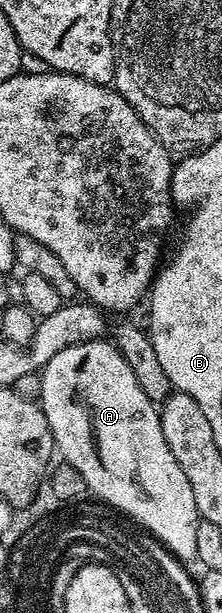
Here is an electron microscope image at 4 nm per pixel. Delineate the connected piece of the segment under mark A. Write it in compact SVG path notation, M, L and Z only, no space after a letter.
M90 339L87 343L76 343L67 349L63 349L59 353L55 353L53 357L47 360L45 366L39 371L39 406L41 414L45 416L45 423L49 427L49 431L53 434L53 446L59 452L60 458L64 462L69 463L82 474L86 488L90 492L94 491L96 498L100 502L115 509L118 507L125 515L130 515L137 523L142 523L144 530L149 535L156 537L165 545L181 561L196 560L197 550L195 549L195 533L199 516L197 513L197 502L195 501L195 493L191 493L191 481L187 481L187 473L183 473L183 469L179 465L179 461L175 461L175 457L171 453L171 449L167 445L163 437L161 429L161 420L159 418L158 408L155 406L154 400L149 399L143 393L143 389L139 389L139 385L133 382L133 374L131 373L131 365L127 365L127 361L117 350L112 342L102 341L101 339Z

